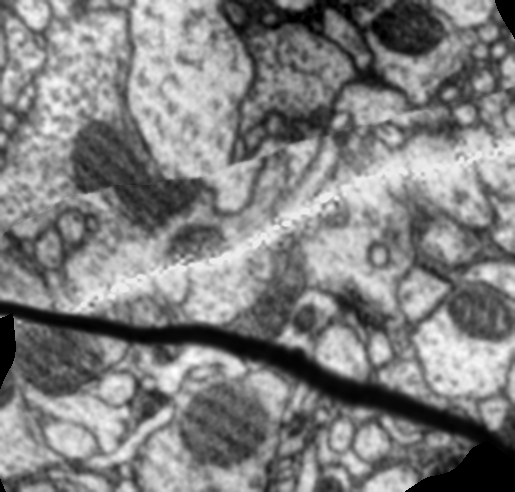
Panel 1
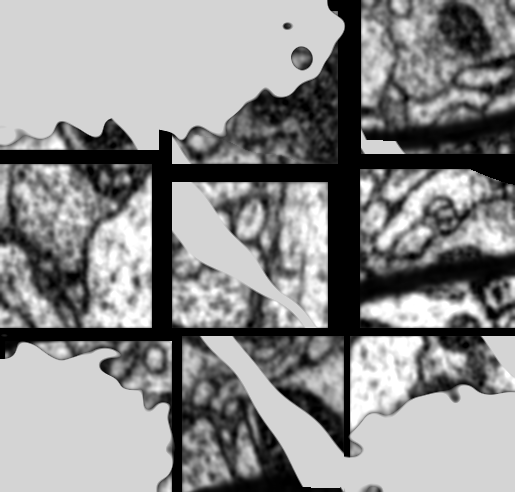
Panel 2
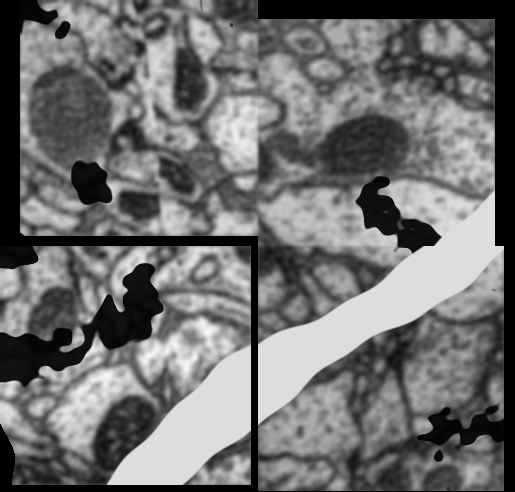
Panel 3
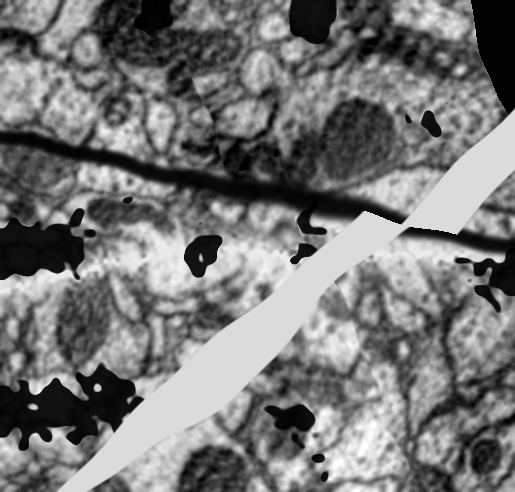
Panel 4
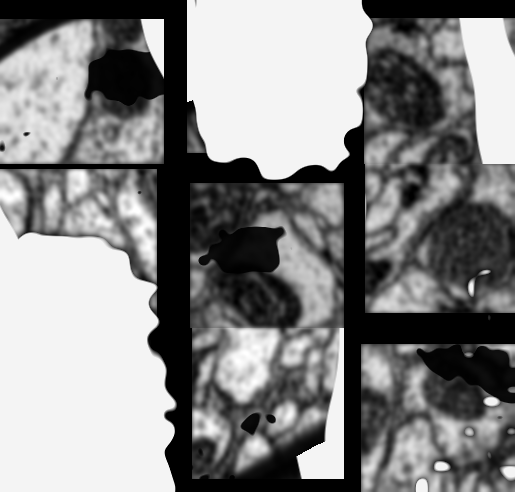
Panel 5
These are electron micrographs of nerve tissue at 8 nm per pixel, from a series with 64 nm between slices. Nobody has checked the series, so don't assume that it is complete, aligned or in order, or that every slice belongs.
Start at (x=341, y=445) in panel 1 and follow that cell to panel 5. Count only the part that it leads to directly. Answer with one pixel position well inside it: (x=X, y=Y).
(x=370, y=183)

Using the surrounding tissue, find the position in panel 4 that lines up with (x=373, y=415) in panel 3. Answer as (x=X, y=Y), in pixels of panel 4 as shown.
(x=416, y=390)

